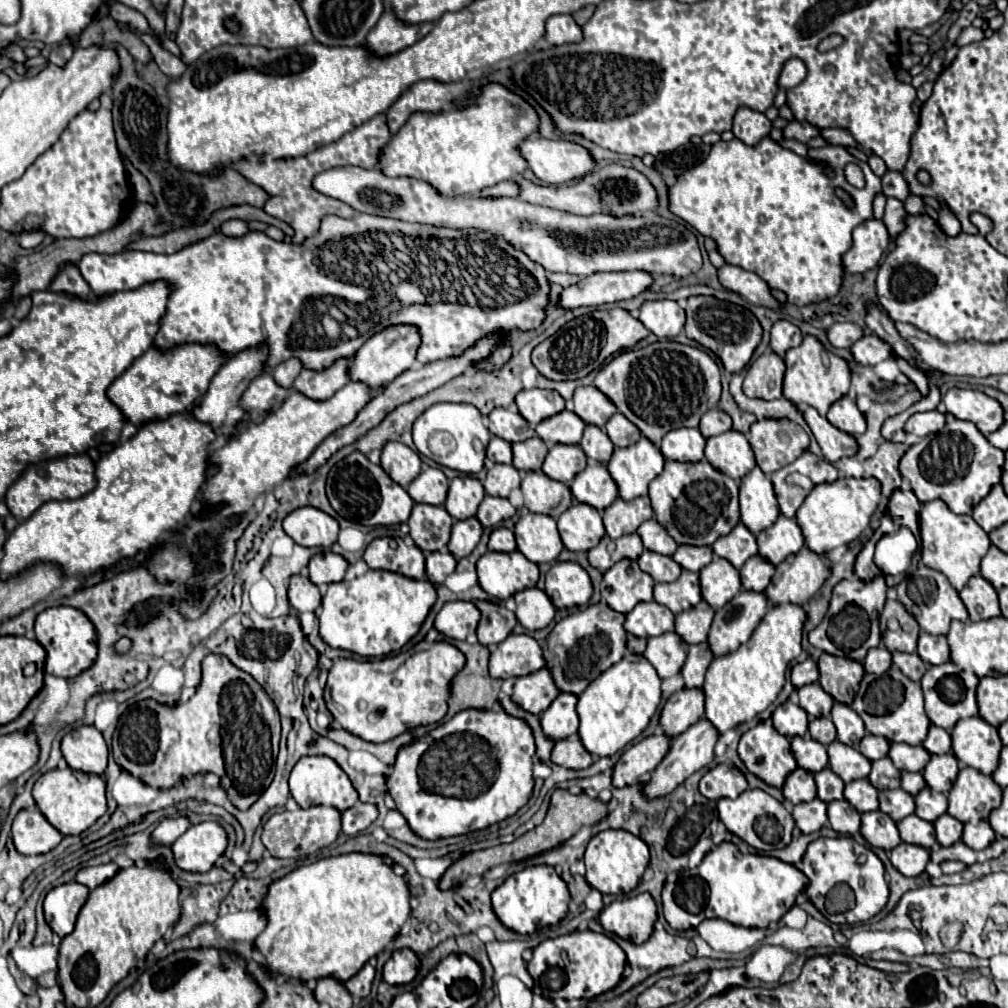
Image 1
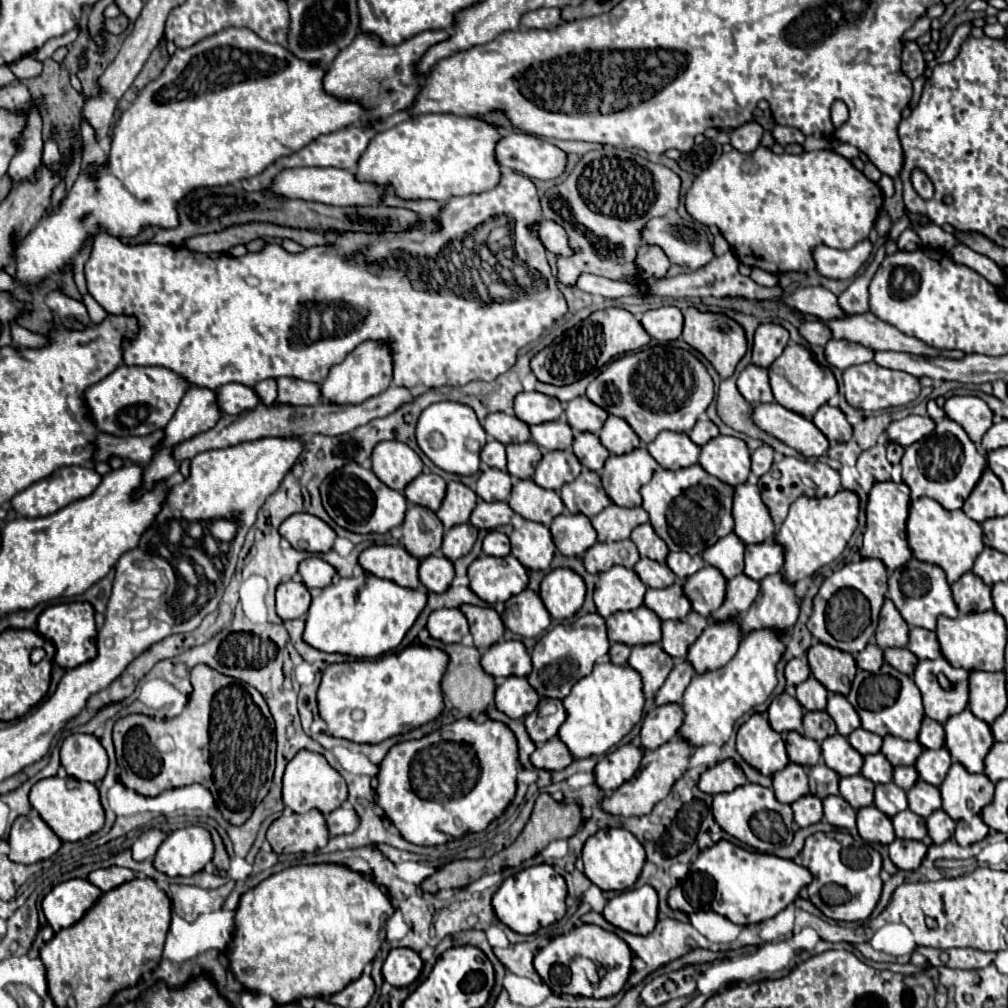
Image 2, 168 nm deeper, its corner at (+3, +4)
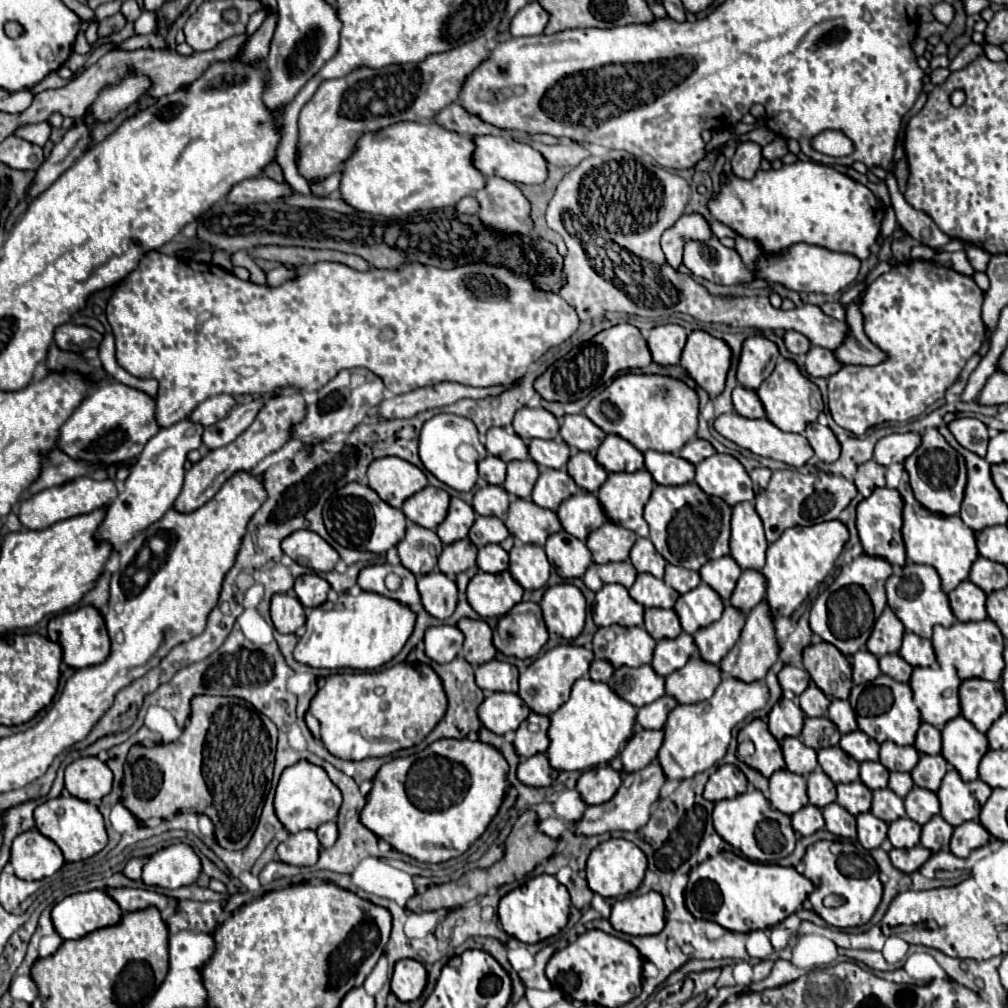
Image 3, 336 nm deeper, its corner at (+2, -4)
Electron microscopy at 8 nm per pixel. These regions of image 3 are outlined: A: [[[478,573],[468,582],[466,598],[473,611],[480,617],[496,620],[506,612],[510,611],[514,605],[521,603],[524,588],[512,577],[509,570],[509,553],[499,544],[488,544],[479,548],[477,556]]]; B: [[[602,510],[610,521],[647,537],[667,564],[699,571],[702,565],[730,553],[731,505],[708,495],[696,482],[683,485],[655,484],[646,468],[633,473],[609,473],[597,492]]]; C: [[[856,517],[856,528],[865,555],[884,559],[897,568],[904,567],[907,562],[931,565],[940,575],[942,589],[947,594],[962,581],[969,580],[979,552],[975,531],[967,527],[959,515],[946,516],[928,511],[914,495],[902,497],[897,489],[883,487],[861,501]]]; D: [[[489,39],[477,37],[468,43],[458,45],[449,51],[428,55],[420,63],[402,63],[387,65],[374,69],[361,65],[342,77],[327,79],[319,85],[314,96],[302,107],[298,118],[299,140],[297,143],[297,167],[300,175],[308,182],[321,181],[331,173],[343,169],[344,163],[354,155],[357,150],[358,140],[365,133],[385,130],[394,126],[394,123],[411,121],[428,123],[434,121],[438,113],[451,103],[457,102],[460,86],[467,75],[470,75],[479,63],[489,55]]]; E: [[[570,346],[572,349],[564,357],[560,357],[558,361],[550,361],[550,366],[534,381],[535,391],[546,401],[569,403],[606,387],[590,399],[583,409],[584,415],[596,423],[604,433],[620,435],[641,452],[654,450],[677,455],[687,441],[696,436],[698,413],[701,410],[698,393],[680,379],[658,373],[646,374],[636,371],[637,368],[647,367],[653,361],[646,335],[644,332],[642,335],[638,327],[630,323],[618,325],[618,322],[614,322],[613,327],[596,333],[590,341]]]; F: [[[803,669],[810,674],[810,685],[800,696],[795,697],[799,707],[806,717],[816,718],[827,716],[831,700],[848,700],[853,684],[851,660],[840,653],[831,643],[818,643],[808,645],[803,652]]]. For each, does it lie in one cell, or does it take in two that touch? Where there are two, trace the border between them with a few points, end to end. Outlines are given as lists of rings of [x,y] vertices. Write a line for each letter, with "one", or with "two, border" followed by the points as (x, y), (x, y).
A: two, border (479, 570), (492, 573), (508, 570)
B: two, border (654, 483), (642, 510), (643, 519), (648, 525), (649, 537)
C: two, border (902, 497), (903, 524), (900, 531), (907, 561)
D: one
E: two, border (635, 371), (625, 370), (620, 372), (606, 387)
F: two, border (811, 682), (821, 690), (830, 700)

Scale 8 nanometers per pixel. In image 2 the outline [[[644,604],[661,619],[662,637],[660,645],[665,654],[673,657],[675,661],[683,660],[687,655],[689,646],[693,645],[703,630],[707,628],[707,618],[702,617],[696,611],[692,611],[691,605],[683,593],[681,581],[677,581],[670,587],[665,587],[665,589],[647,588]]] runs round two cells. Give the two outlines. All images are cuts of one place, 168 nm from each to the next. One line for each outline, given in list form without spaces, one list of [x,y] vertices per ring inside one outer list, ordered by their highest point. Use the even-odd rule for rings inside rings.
[[[681,581],[665,587],[665,589],[647,588],[644,604],[657,614],[661,622],[684,619],[692,611],[691,605],[683,593]]]
[[[690,611],[684,619],[678,621],[667,620],[661,624],[662,637],[661,648],[665,654],[673,657],[673,660],[683,660],[689,650],[689,646],[701,636],[707,628],[707,618],[702,617],[696,611]]]

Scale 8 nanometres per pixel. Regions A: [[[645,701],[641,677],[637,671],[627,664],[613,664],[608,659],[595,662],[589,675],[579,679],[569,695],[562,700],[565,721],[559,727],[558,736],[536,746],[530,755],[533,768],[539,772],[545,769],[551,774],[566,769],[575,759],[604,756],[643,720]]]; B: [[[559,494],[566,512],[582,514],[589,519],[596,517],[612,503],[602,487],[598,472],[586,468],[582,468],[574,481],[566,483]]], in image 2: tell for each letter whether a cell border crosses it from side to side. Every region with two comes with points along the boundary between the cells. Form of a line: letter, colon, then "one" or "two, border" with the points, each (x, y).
A: two, border (558, 735), (558, 738), (573, 759)
B: one

